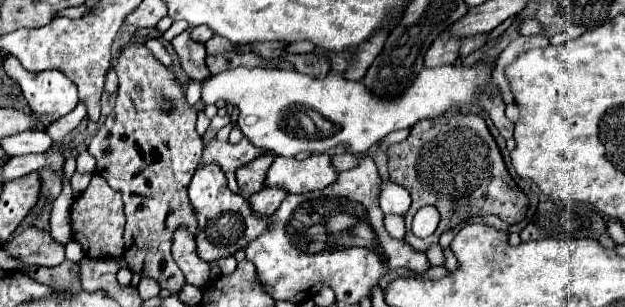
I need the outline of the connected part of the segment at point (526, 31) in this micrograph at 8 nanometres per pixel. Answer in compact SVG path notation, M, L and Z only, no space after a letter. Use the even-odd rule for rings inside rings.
M525 19L521 25L521 35L543 35L543 25L537 19Z

